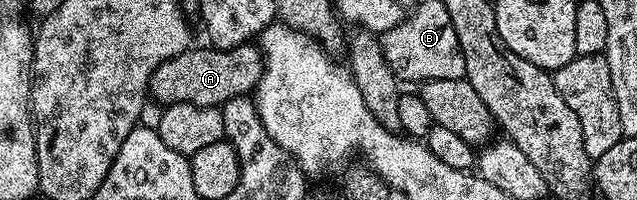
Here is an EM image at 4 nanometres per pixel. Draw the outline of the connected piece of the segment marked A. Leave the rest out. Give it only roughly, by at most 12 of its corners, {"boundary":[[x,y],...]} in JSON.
{"boundary":[[255,43],[188,49],[154,70],[149,97],[219,107],[257,89]]}

